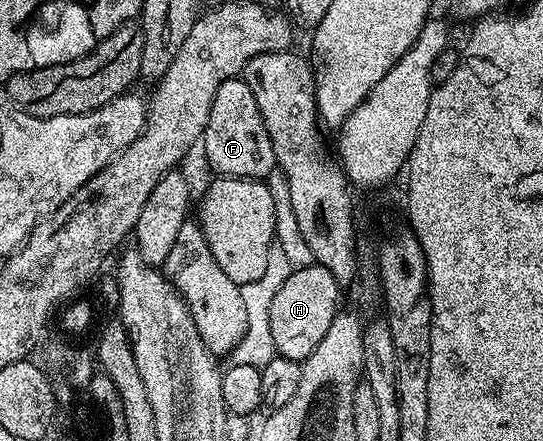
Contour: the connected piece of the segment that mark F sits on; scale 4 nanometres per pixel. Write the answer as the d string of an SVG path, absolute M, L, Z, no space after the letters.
M237 76L230 80L226 80L222 84L222 88L218 88L218 92L214 92L214 104L210 108L210 120L206 124L206 128L202 135L202 147L203 146L205 160L216 169L215 173L220 176L227 176L229 178L258 178L264 180L269 177L267 174L270 173L271 170L275 171L277 169L276 157L274 156L274 144L270 142L270 132L266 130L266 124L260 115L258 100L254 100L254 92L250 92L250 84L246 84L243 77Z

